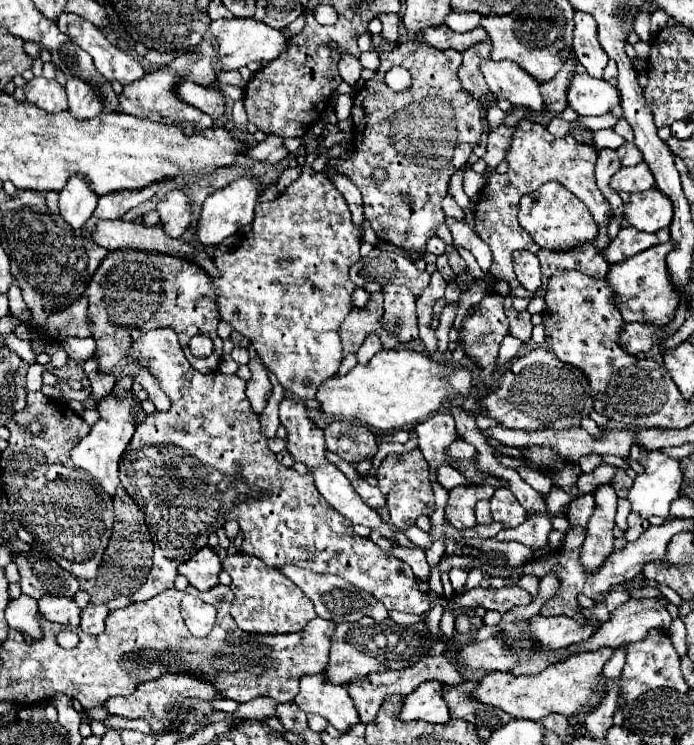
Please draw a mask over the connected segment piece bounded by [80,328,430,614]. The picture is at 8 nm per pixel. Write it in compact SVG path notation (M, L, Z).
M172 328L142 334L134 342L132 354L158 378L172 406L168 412L148 414L146 420L136 428L126 452L122 454L118 468L120 482L132 496L136 496L136 500L126 500L126 508L114 508L118 516L120 542L108 544L104 560L98 568L98 576L94 580L86 580L86 584L80 584L80 588L90 594L90 602L106 604L112 598L126 594L132 596L134 602L140 602L172 588L174 578L178 576L178 566L206 546L208 536L224 526L226 520L236 520L244 532L241 550L260 558L264 564L274 568L294 564L312 572L342 576L352 586L362 588L384 602L386 610L408 614L424 614L430 610L430 600L418 590L414 572L406 562L384 554L370 538L356 536L350 520L334 512L330 504L322 500L314 488L312 474L300 476L296 470L282 466L276 460L276 454L266 448L266 438L260 432L260 420L256 414L252 414L250 402L244 394L246 380L238 378L236 374L222 374L218 370L210 374L200 374L194 370L186 360Z

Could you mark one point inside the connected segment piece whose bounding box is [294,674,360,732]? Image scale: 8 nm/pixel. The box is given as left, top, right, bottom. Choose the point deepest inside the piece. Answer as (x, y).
(332, 702)

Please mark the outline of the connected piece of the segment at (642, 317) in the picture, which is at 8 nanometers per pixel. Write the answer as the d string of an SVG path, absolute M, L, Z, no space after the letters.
M672 242L658 244L624 260L622 264L614 264L614 268L608 270L606 282L610 288L614 288L616 308L620 310L624 322L648 322L652 326L664 326L674 318L678 308L678 292L674 290L666 270L666 254L670 250Z

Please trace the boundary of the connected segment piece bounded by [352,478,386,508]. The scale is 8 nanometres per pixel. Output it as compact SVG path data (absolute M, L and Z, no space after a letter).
M358 478L352 482L354 490L360 494L360 498L370 506L370 508L382 508L386 504L386 498L382 496L382 492L376 486L370 486L366 480Z

